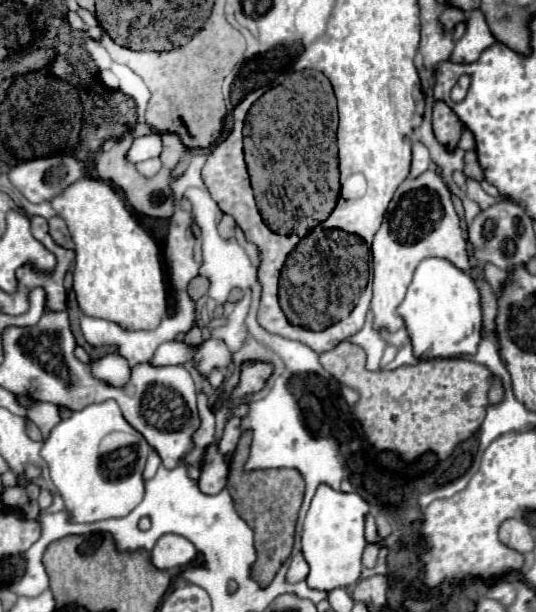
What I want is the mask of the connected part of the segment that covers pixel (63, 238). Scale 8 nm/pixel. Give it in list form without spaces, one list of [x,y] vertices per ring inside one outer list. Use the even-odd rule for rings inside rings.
[[[52,216],[48,222],[50,222],[50,236],[56,240],[56,244],[60,244],[64,248],[74,248],[66,222],[60,216]]]

